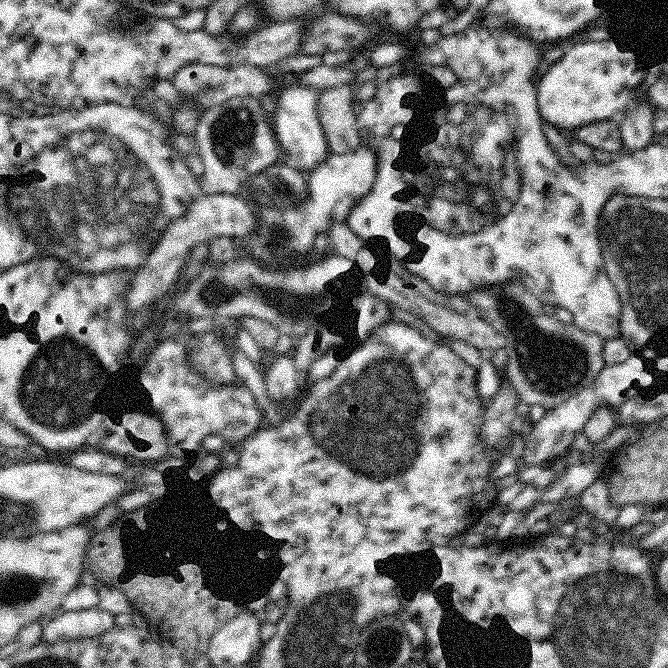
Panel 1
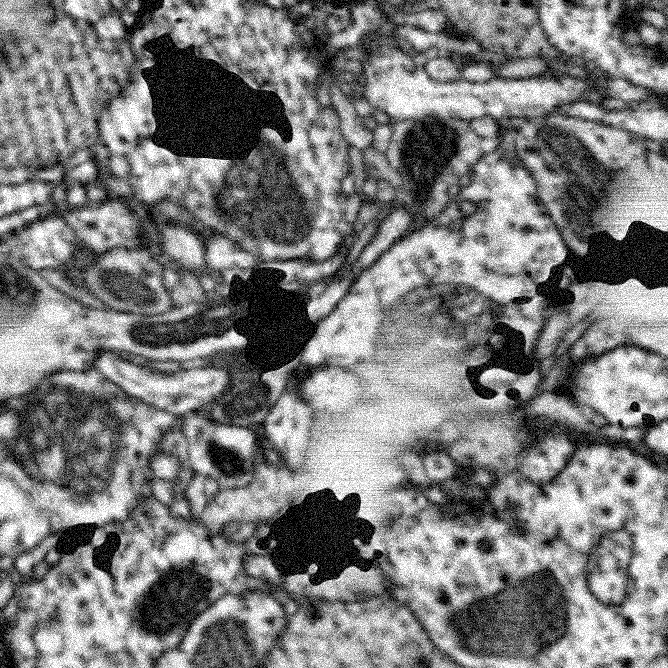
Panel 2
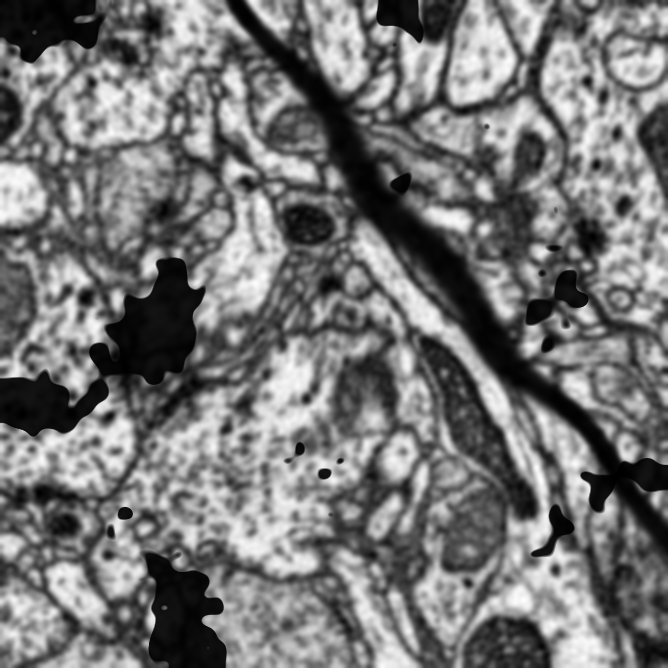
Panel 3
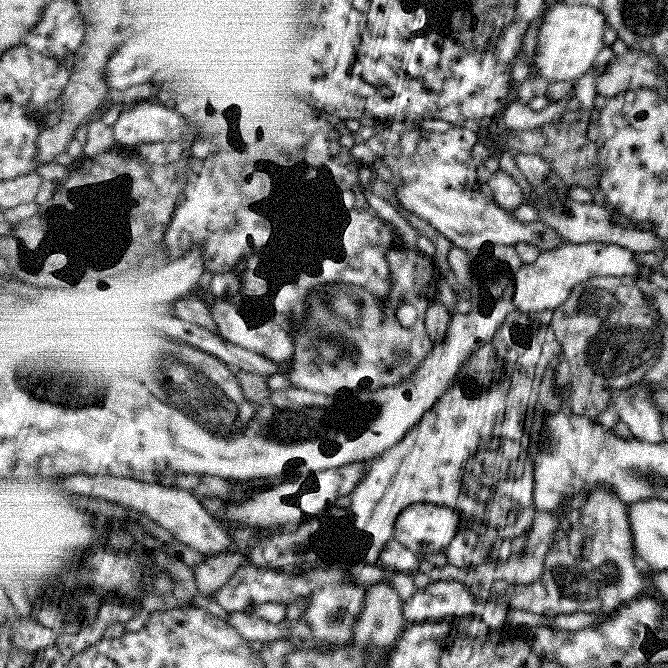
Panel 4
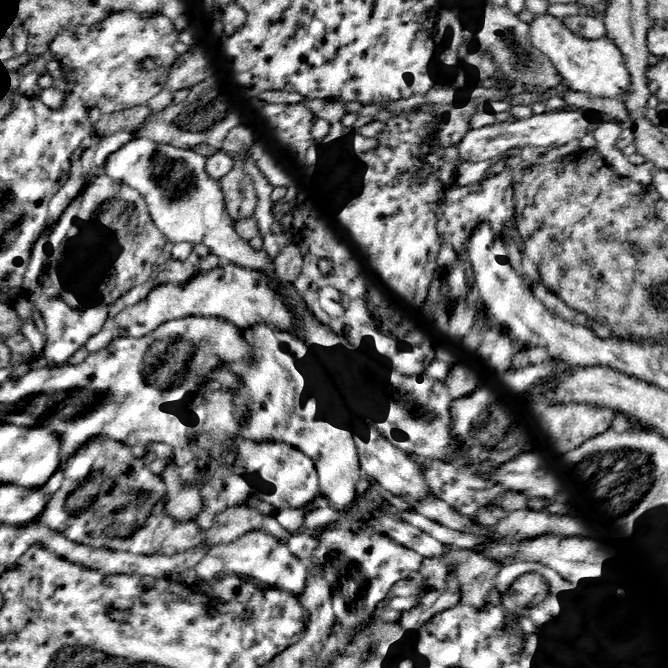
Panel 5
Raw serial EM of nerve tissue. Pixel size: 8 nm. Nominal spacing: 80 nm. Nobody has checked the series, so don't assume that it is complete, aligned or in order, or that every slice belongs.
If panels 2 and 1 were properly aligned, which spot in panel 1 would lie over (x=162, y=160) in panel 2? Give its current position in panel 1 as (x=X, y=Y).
(x=282, y=471)

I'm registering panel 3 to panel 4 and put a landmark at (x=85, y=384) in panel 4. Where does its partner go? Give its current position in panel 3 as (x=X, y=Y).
(x=513, y=644)

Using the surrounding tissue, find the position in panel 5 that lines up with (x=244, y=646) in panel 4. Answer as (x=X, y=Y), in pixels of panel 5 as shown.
(x=426, y=623)

